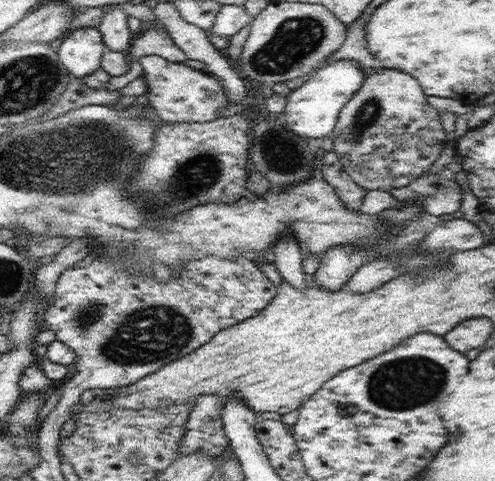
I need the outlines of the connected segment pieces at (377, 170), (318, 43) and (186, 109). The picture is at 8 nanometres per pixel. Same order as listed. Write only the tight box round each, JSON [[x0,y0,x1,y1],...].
[[331,68,449,191],[239,3,347,86],[140,56,229,124]]

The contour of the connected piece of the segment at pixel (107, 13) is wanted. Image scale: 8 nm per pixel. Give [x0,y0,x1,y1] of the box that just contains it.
[97,5,134,56]

